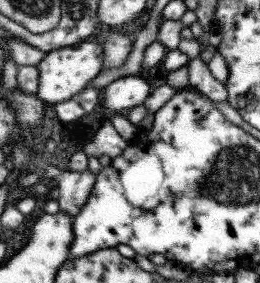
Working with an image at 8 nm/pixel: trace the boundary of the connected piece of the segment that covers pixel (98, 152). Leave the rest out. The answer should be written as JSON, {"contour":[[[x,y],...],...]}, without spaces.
{"contour":[[[104,118],[101,127],[93,135],[93,139],[85,143],[82,151],[88,157],[99,158],[101,155],[109,155],[109,157],[115,158],[123,153],[127,144],[128,142],[113,128],[113,124],[107,118]]]}

